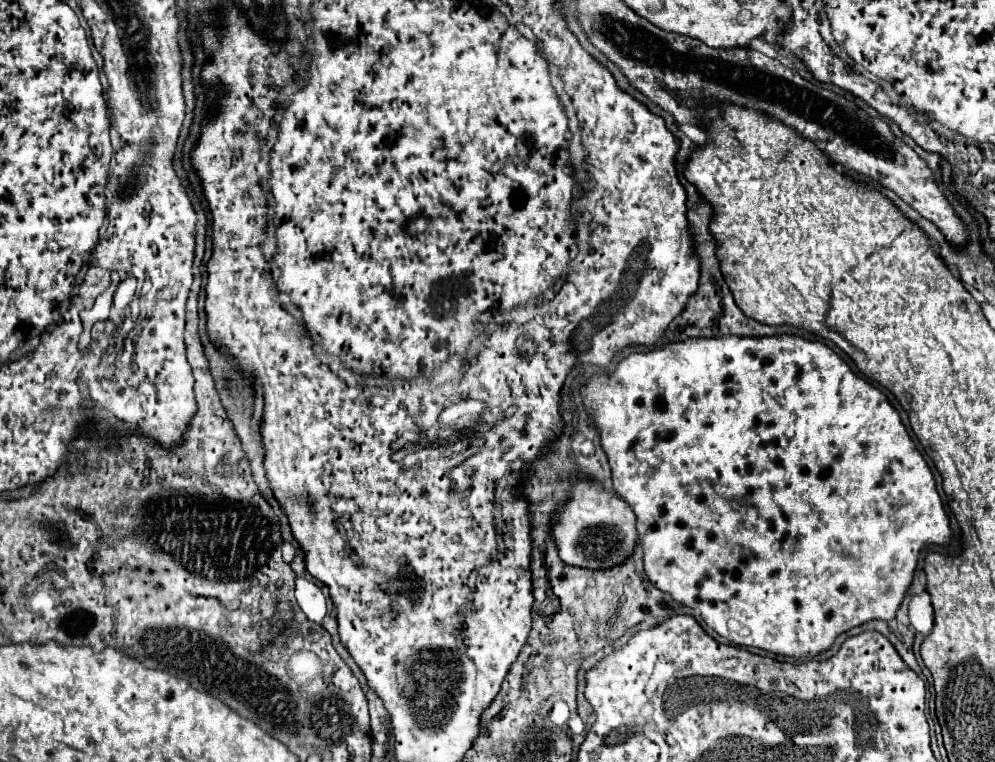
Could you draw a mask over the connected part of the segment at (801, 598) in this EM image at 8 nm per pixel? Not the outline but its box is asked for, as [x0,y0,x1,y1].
[581,334,953,660]

